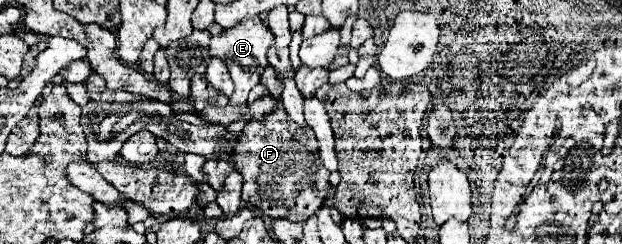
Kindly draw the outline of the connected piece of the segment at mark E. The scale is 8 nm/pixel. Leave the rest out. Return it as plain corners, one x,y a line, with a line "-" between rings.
245,16
239,24
233,28
227,28
223,34
213,36
209,42
209,54
215,58
221,58
231,74
231,80
235,82
235,92
229,98
231,106
241,106
247,102
247,94
251,92
253,86
259,84
259,74
263,72
263,66
267,66
267,48
273,42
273,34
263,22
261,16

